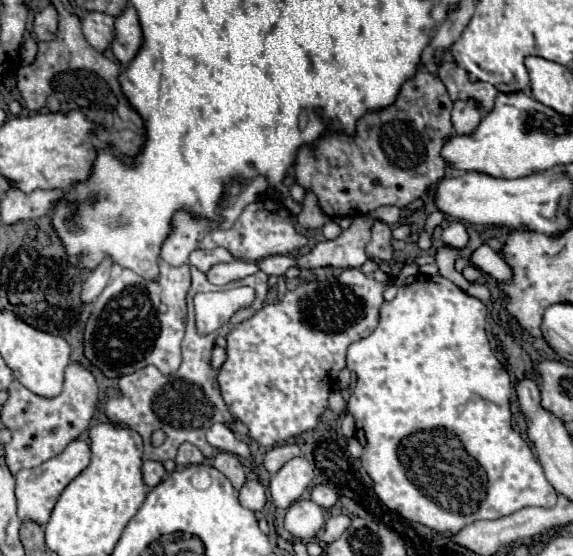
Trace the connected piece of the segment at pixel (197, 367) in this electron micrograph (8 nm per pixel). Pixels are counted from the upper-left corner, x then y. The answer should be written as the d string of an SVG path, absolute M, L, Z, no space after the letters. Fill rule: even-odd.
M190 268L192 270L192 288L188 292L188 324L186 324L186 336L182 342L182 366L172 374L172 376L162 376L158 368L146 366L130 376L120 378L120 390L122 396L116 400L108 400L106 404L106 416L112 424L136 430L142 440L144 440L144 460L174 460L178 446L184 442L190 442L202 450L206 458L214 456L218 450L212 448L206 442L206 430L214 422L230 422L234 420L232 414L228 412L228 406L222 400L222 394L218 390L216 382L216 372L210 366L210 354L214 348L214 338L216 334L206 334L200 336L196 332L194 324L194 308L192 308L192 298L198 292L208 292L208 290L224 290L226 286L214 286L208 282L206 274ZM156 428L162 428L166 432L166 442L162 446L152 446L150 436Z

